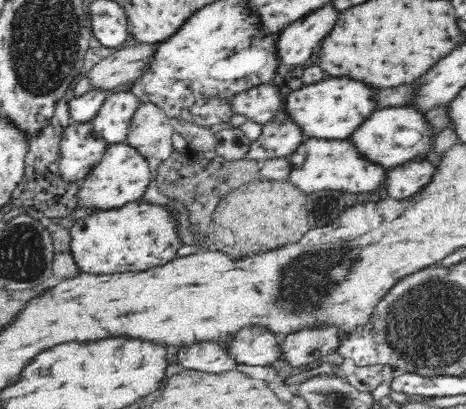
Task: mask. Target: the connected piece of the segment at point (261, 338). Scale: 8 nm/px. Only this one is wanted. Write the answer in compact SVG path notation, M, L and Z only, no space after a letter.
M251 326L238 331L228 345L230 356L244 365L266 365L283 358L282 334L274 333L268 327Z

